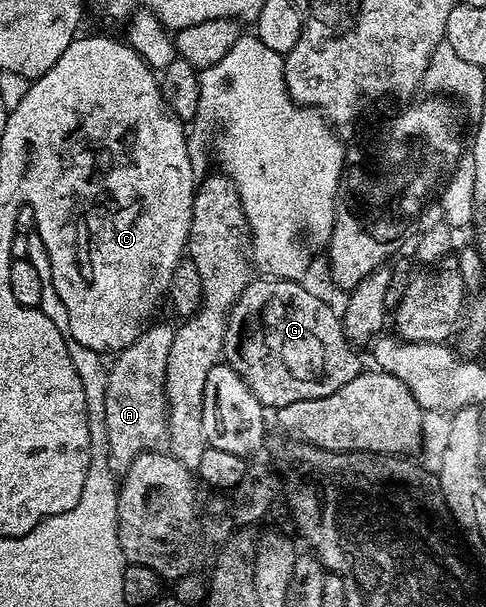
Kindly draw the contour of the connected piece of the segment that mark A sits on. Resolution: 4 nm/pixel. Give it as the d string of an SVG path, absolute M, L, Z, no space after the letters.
M150 323L137 340L118 351L108 365L105 421L109 443L109 467L124 470L140 452L156 449L166 439L167 398L165 371L174 325Z

